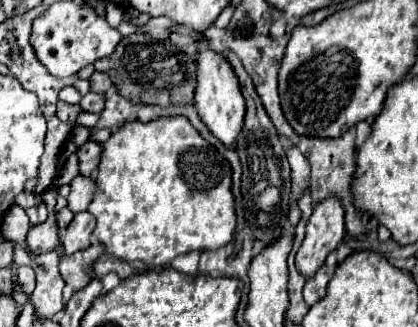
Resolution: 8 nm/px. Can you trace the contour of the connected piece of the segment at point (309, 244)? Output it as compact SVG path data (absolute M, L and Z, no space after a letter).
M323 200L323 204L317 204L307 222L305 240L295 256L301 276L307 280L313 278L325 264L325 258L343 242L343 236L345 222L339 200Z

